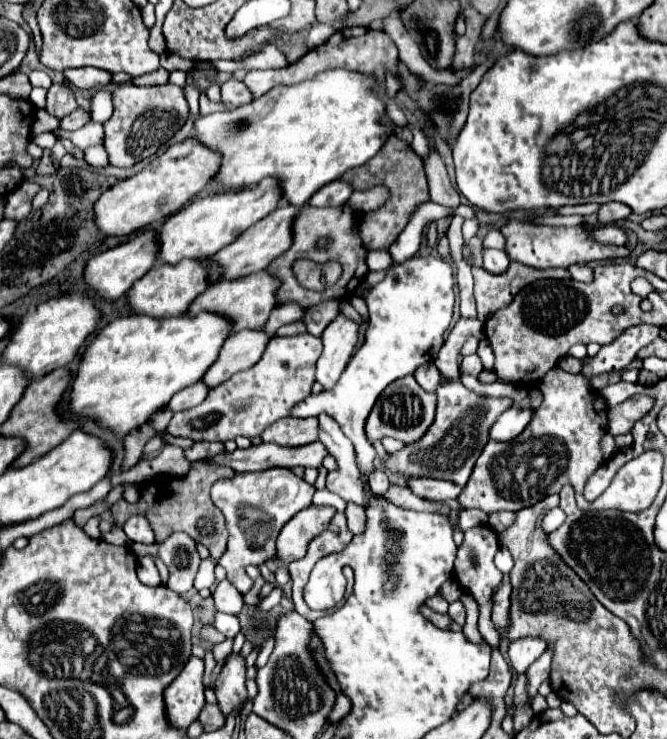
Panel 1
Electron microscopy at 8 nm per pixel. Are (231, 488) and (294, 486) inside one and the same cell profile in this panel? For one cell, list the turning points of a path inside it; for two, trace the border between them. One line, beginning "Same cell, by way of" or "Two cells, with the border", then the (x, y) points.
Same cell, by way of (234, 492), (248, 497), (279, 481)

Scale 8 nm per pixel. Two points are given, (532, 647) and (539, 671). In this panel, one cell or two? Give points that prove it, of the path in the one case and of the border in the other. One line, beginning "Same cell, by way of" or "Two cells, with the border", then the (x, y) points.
Two cells, with the border (526, 673), (527, 669), (529, 669), (529, 667), (543, 654), (543, 651), (548, 646)

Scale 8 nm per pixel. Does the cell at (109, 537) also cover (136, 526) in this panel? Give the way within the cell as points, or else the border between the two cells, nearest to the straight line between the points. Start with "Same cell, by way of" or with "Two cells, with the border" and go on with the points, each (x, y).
Two cells, with the border (122, 526), (125, 535), (130, 539), (131, 543)

